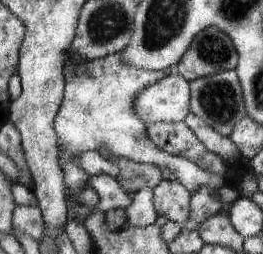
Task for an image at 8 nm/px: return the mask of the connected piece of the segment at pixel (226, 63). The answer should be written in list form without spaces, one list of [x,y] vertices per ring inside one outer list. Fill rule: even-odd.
[[[209,24],[192,39],[175,73],[189,83],[201,76],[235,70],[237,61],[233,39],[218,26]]]

